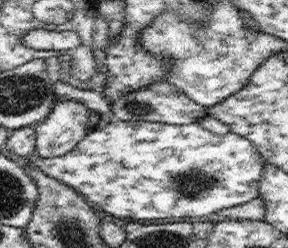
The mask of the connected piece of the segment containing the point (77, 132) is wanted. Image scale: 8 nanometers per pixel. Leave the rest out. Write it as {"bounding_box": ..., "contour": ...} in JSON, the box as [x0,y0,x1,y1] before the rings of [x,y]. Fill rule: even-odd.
{"bounding_box":[36,99,88,158],"contour":[[[59,99],[53,105],[51,113],[36,126],[36,149],[42,158],[65,155],[73,150],[87,135],[88,109],[80,99]]]}

